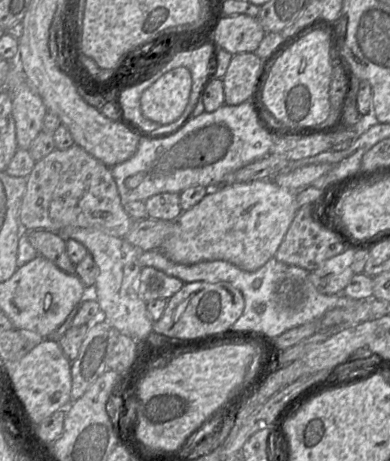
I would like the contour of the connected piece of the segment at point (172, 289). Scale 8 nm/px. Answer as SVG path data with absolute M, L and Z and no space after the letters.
M142 267L139 274L139 295L146 302L170 299L185 283L153 267Z

